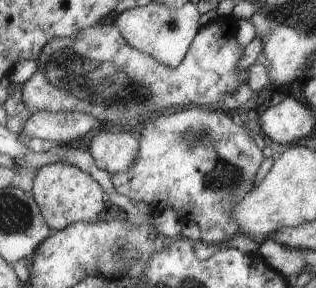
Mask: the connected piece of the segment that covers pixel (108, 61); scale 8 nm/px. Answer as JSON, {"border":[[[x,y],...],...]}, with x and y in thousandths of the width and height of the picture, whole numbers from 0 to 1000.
{"border":[[[699,56],[693,69],[636,94],[582,208],[557,233],[509,222],[494,201],[424,170],[373,97],[351,83],[304,83],[250,118],[168,135],[130,177],[104,260],[66,292],[57,347],[79,361],[104,399],[117,385],[250,385],[294,399],[326,431],[358,431],[358,444],[392,444],[424,465],[440,465],[472,417],[494,413],[509,392],[601,368],[709,378],[706,337],[741,326],[747,306],[775,288],[782,271],[778,243],[759,247],[747,233],[747,215],[769,194],[772,177],[772,167],[750,153],[741,122],[747,73],[737,56]]]}

